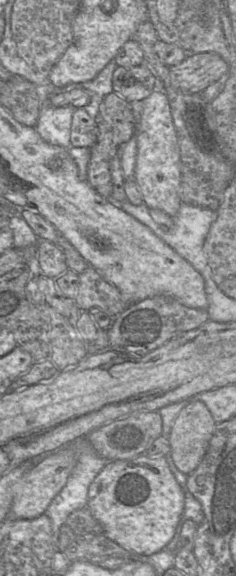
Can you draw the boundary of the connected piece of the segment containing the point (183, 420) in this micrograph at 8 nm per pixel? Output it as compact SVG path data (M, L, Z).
M194 401L178 414L168 438L174 464L182 473L191 474L204 458L216 427L206 405Z

